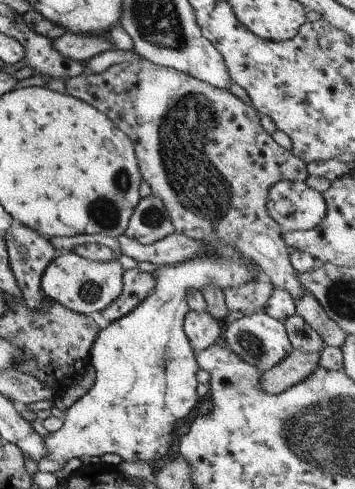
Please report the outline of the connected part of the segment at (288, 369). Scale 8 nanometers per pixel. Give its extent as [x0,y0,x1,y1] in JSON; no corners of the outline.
[260,350,321,394]

